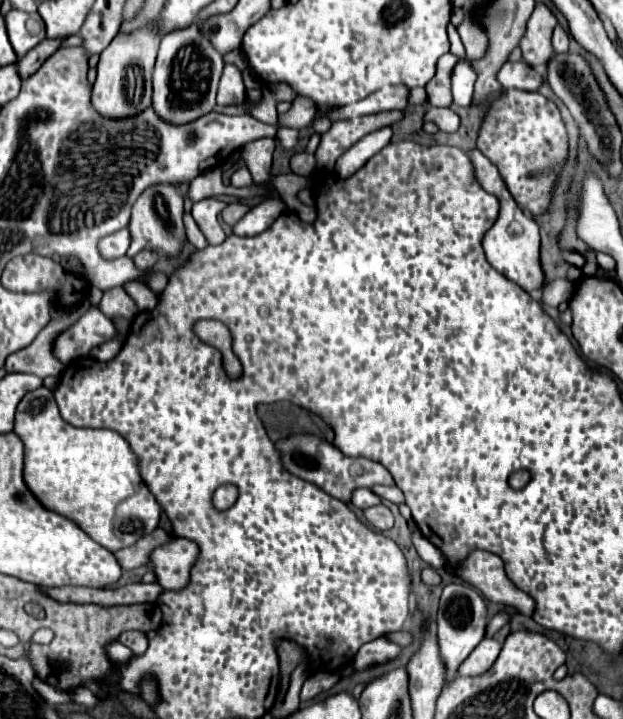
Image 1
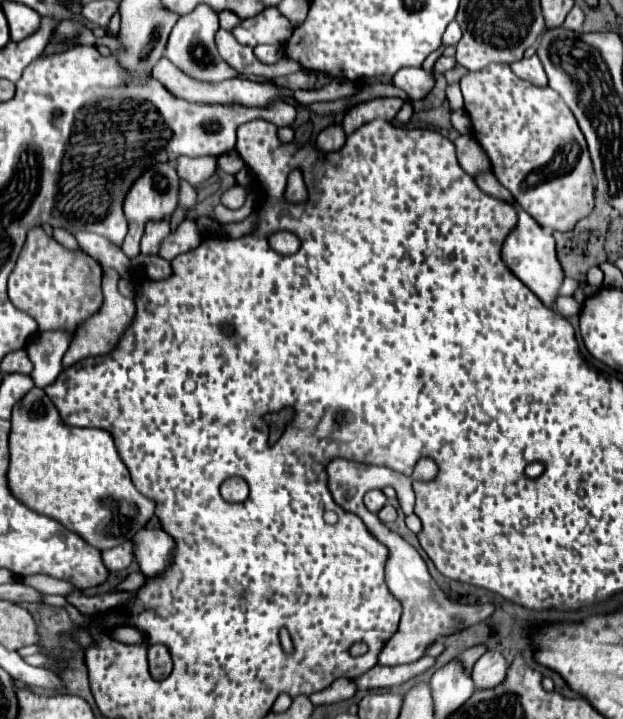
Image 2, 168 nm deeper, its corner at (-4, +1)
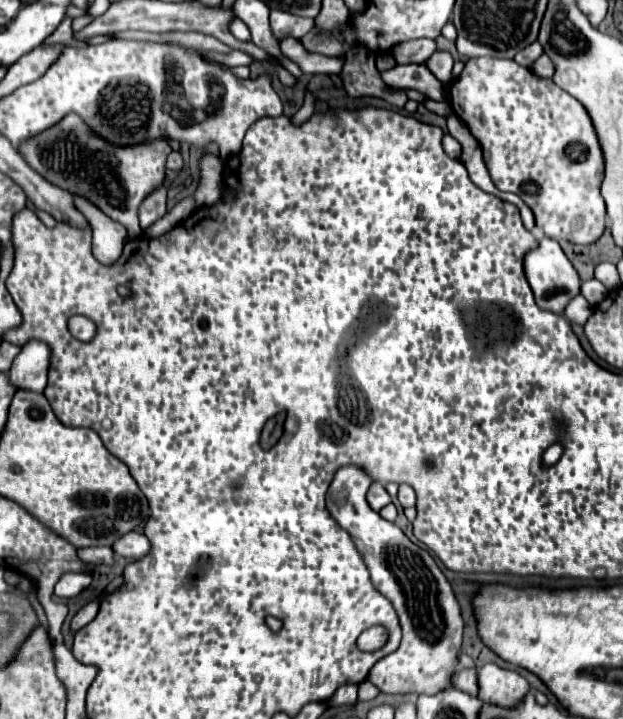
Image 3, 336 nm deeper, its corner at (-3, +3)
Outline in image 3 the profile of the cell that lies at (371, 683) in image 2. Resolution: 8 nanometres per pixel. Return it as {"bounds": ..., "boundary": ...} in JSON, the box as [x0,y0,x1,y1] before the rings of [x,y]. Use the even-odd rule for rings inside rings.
{"bounds":[451,668,477,694],"boundary":[[[459,668],[455,670],[451,684],[463,692],[477,694],[477,670],[475,668]]]}

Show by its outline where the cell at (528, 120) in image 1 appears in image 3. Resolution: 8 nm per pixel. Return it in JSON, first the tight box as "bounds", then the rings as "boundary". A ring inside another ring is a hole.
{"bounds":[449,58,605,244],"boundary":[[[471,58],[465,62],[465,68],[461,72],[461,76],[449,84],[449,102],[453,112],[467,124],[467,128],[471,130],[471,134],[479,140],[481,148],[483,148],[483,156],[485,156],[485,164],[489,168],[491,180],[495,182],[495,186],[499,190],[505,192],[513,192],[517,194],[535,214],[535,226],[549,238],[555,240],[567,240],[573,244],[591,244],[593,240],[597,240],[597,236],[601,236],[601,232],[605,230],[605,202],[601,200],[599,194],[599,186],[601,186],[601,168],[603,168],[603,160],[601,160],[601,148],[597,144],[597,136],[593,132],[589,114],[585,112],[585,108],[567,92],[563,92],[561,88],[557,88],[553,84],[553,80],[545,80],[545,78],[537,78],[529,72],[529,68],[519,66],[515,60],[501,60],[501,58]]]}

